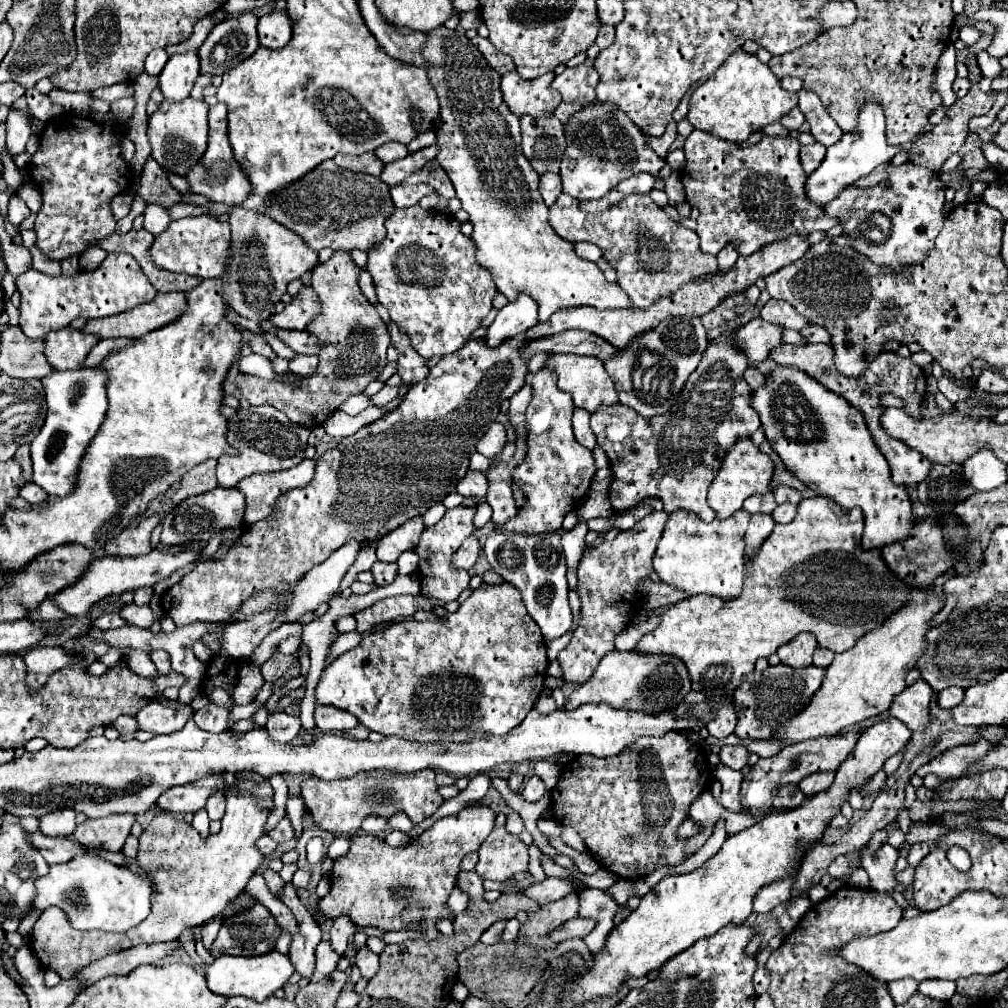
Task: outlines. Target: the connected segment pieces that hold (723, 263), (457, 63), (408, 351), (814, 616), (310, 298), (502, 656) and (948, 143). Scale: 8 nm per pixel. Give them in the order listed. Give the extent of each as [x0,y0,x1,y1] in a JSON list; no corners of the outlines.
[[717,245,737,271],[423,27,633,323],[389,321,429,385],[633,497,917,695],[269,287,319,331],[315,583,547,743],[907,55,997,173]]

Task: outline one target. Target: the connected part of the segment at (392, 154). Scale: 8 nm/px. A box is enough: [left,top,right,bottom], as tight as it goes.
[375,143,409,163]

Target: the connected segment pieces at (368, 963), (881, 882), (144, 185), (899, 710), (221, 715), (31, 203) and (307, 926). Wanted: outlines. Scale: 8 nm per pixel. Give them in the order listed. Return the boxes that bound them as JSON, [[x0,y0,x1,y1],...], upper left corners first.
[[355,947,379,979],[861,843,899,893],[139,157,181,207],[889,679,933,731],[193,705,229,733],[17,183,41,213],[289,915,321,979]]

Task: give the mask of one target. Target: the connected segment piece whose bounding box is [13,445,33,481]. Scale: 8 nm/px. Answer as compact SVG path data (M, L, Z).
M21 445L19 449L17 449L17 453L15 453L15 457L13 457L21 467L23 467L23 477L25 477L25 481L31 481L33 477L31 477L31 455L29 455L29 445Z

